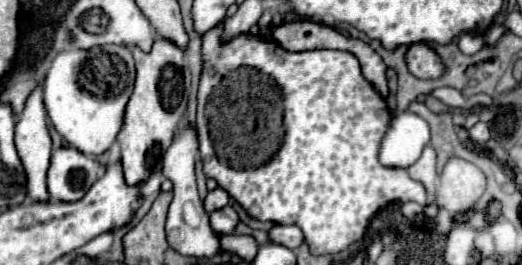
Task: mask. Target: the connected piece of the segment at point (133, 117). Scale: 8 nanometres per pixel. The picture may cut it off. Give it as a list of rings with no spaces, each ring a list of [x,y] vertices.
[[[156,37],[150,51],[142,51],[140,47],[134,47],[132,51],[138,75],[134,93],[124,111],[122,129],[118,133],[128,185],[142,183],[152,175],[152,171],[160,169],[160,157],[170,147],[174,131],[178,131],[178,123],[182,123],[190,93],[190,69],[186,65],[184,51],[178,45],[164,37]]]

